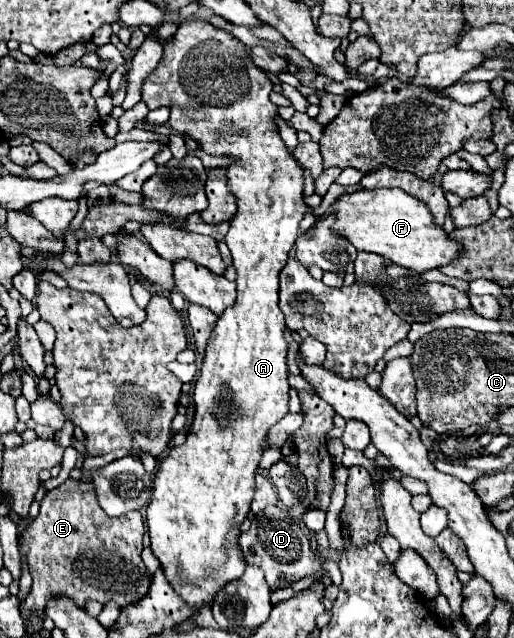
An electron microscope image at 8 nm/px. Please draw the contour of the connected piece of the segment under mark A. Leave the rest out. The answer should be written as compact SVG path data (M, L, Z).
M187 18L179 24L177 32L173 38L169 38L165 42L165 56L163 56L163 62L157 70L153 70L153 74L149 74L149 78L145 78L143 82L143 88L141 88L141 102L147 104L149 110L155 110L155 108L161 108L161 106L167 106L171 110L171 116L167 120L167 124L177 130L179 134L189 134L193 140L199 142L199 148L213 154L213 156L221 156L221 154L227 154L227 156L233 156L235 158L235 164L229 166L227 170L227 178L229 178L229 188L231 192L237 196L237 214L233 216L231 220L231 228L225 236L225 242L231 250L231 256L233 256L233 266L237 270L237 302L227 308L221 318L217 320L217 326L209 338L209 344L207 344L207 350L205 350L205 358L203 358L203 368L201 368L201 374L195 382L195 388L193 388L193 408L195 408L195 414L193 414L193 422L187 430L187 440L185 444L181 446L173 446L167 456L161 460L159 468L157 468L157 474L155 474L155 490L153 490L153 500L151 504L147 506L147 524L149 524L149 536L151 536L151 548L155 552L155 556L159 558L161 562L161 568L165 570L165 576L169 580L169 584L173 586L173 590L191 606L203 606L203 604L211 604L217 590L221 590L221 586L241 578L243 570L245 570L245 560L243 560L243 554L241 554L241 548L239 548L239 526L241 522L247 518L249 514L249 504L251 504L251 498L253 498L253 490L255 490L255 472L257 472L257 466L259 466L259 460L261 460L261 450L263 450L263 442L267 438L267 432L273 424L277 424L287 412L289 412L289 384L287 384L287 342L283 338L283 330L287 328L285 322L283 322L283 312L279 310L277 306L277 292L279 292L279 272L283 270L287 258L289 258L289 252L291 248L295 246L295 240L299 236L299 222L303 220L305 212L307 212L307 206L303 202L303 170L299 168L299 164L291 158L291 154L287 152L279 132L277 132L277 126L273 122L273 118L277 116L277 106L269 100L269 94L273 90L273 84L269 82L269 78L265 76L263 70L259 70L251 58L247 56L247 52L243 50L243 44L233 38L229 32L225 30L217 30L213 28L209 22L205 20L199 20L199 18Z

